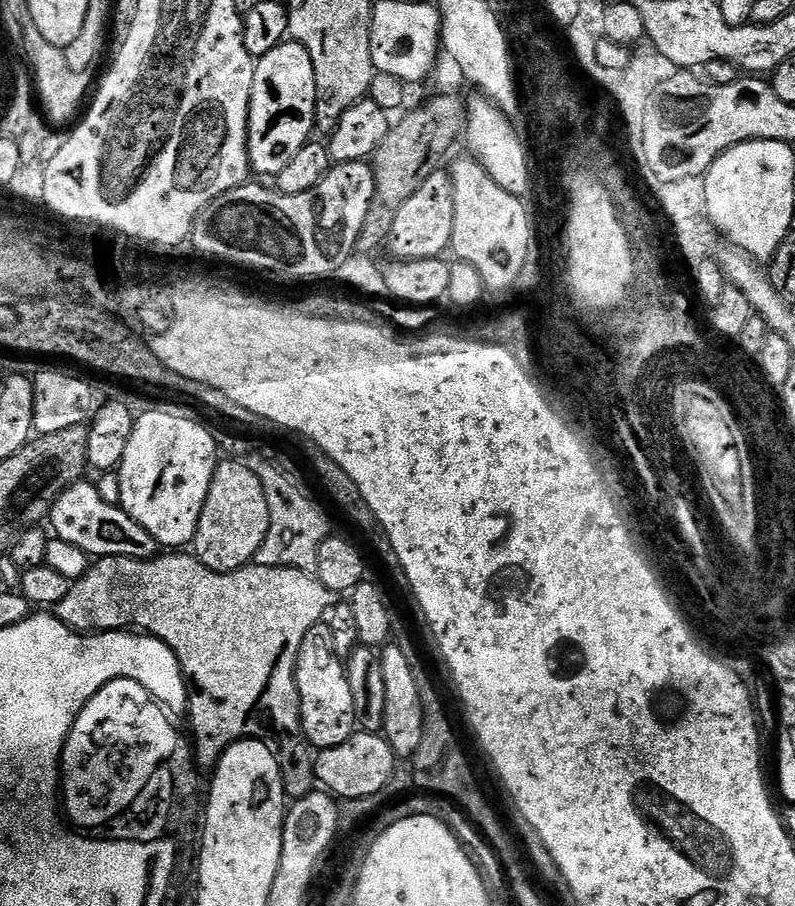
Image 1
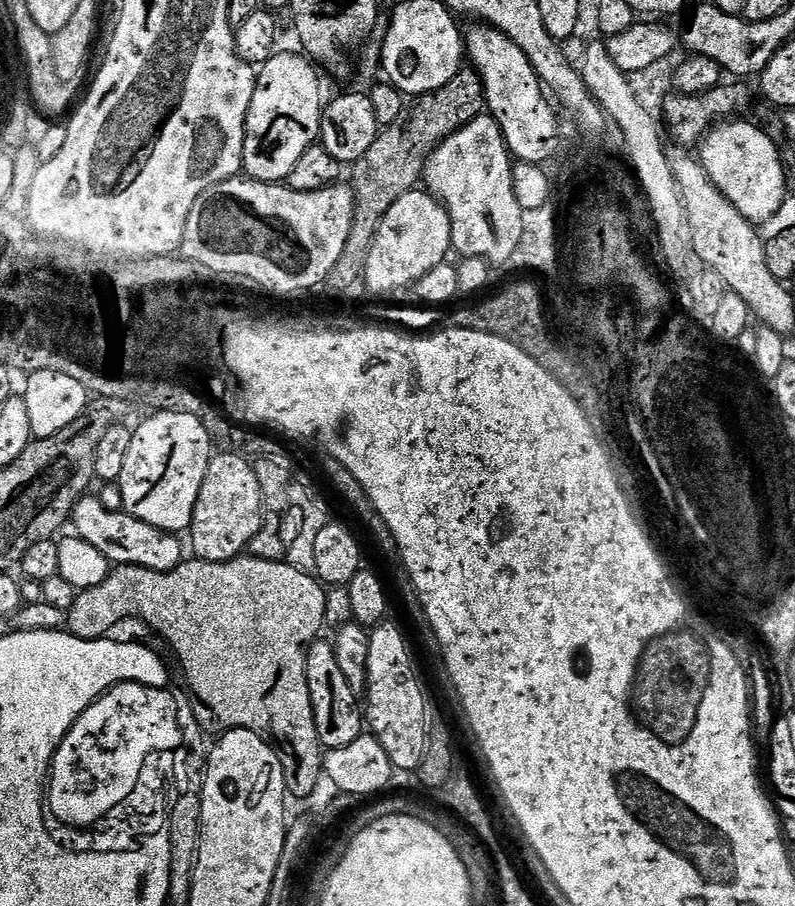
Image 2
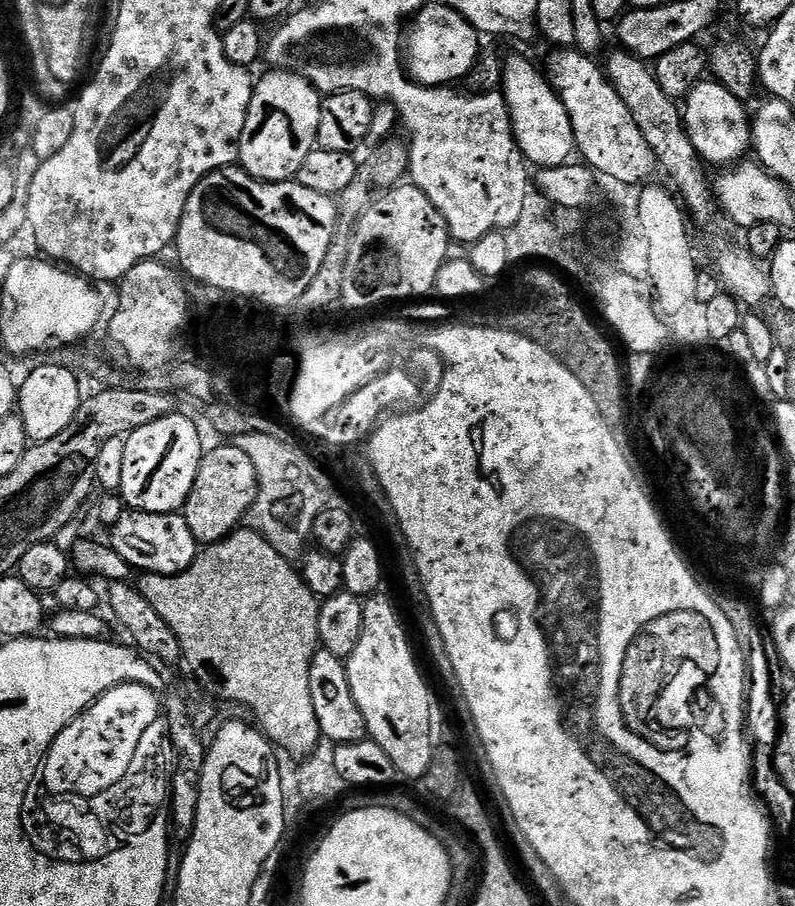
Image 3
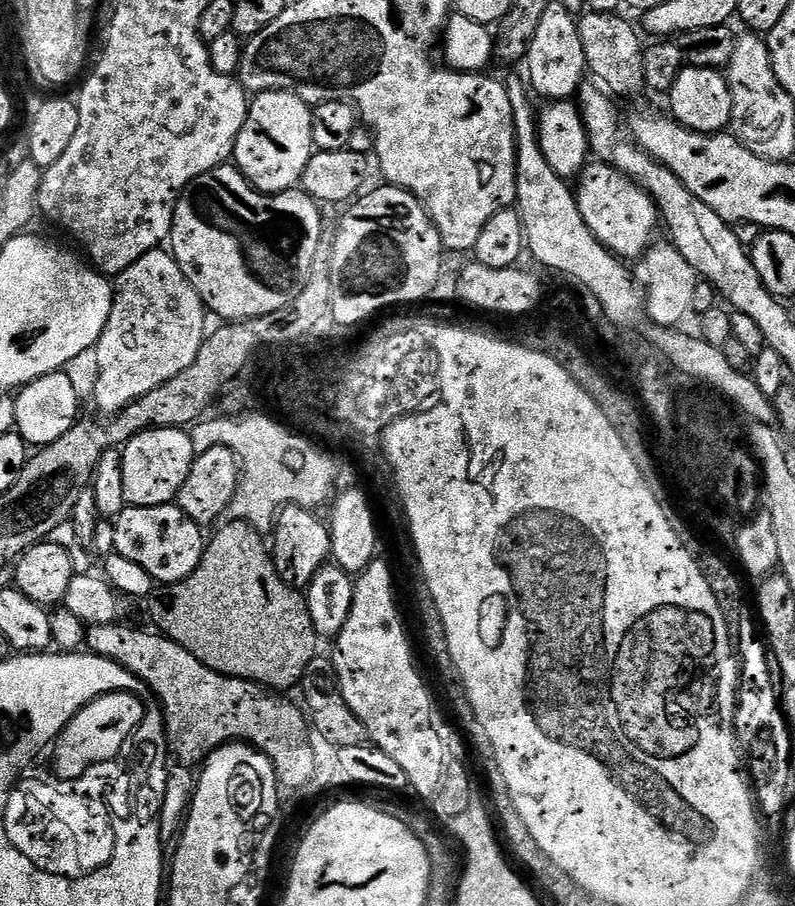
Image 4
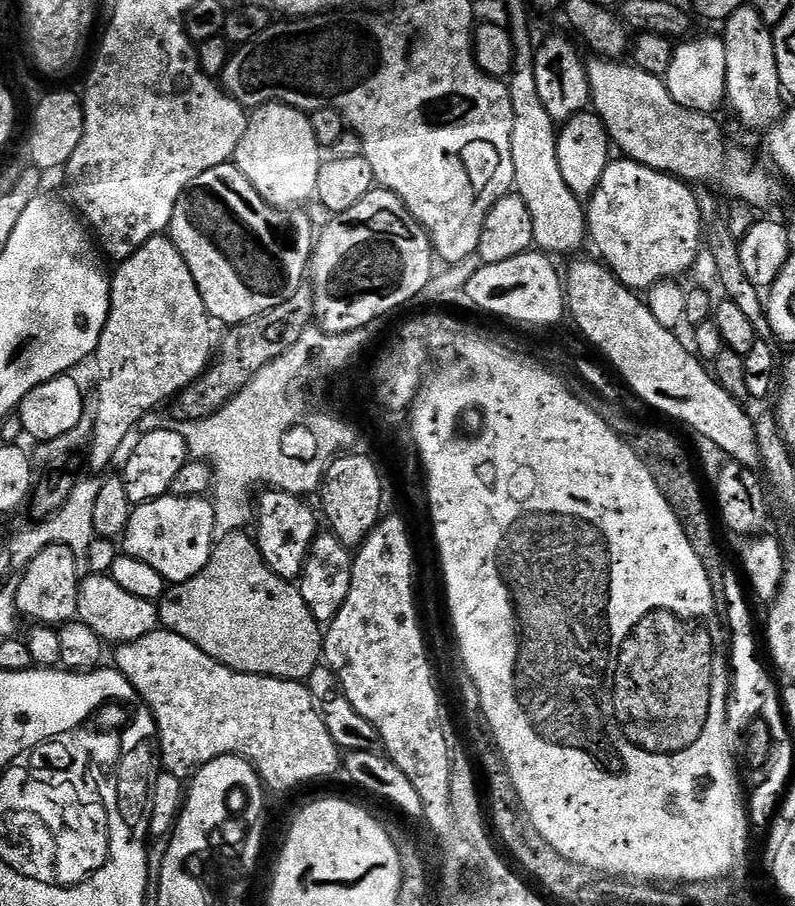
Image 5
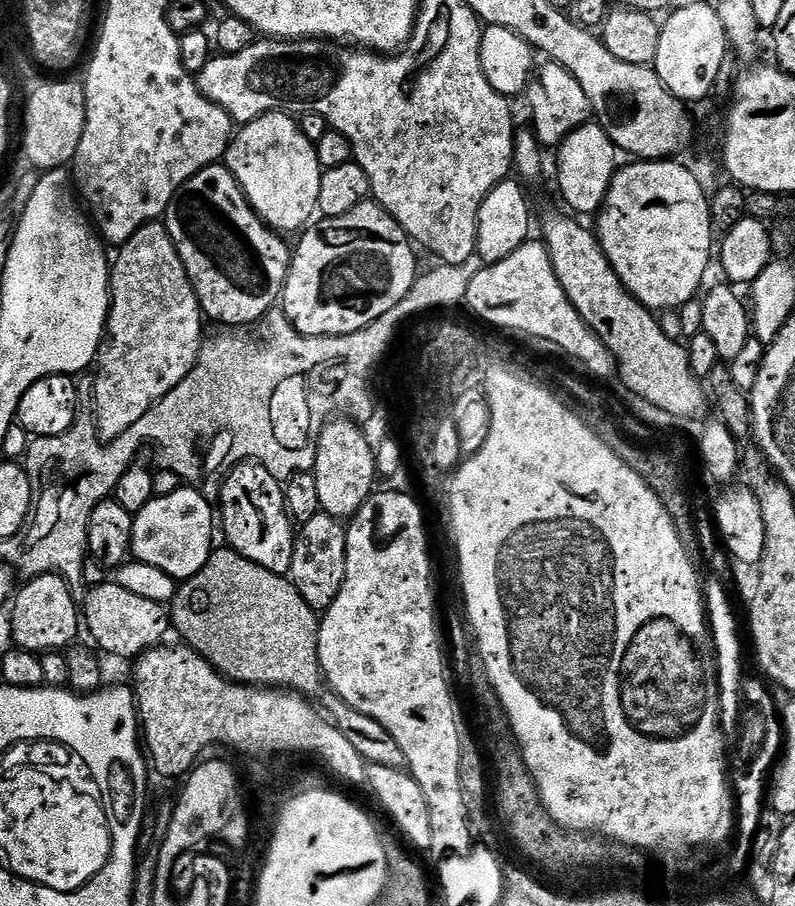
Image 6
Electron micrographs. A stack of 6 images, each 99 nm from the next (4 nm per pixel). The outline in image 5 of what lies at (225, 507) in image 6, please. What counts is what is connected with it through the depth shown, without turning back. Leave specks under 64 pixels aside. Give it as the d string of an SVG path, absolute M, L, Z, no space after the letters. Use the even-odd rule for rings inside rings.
M264 490L261 493L254 504L255 542L274 574L278 574L283 580L299 581L304 564L308 561L310 546L318 535L316 516L308 506L307 499L275 490Z

